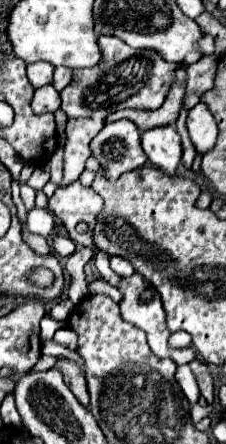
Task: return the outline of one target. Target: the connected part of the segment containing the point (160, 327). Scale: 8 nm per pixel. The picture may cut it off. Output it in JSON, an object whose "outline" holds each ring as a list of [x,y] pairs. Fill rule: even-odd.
{"outline":[[[98,252],[98,256],[96,256],[96,268],[98,268],[98,272],[102,274],[102,278],[106,280],[106,282],[110,282],[112,286],[116,286],[118,290],[122,290],[122,294],[124,294],[124,300],[120,302],[120,308],[122,308],[122,318],[126,320],[126,322],[132,322],[134,326],[138,326],[138,328],[142,328],[144,332],[146,332],[146,336],[148,336],[148,346],[150,346],[150,350],[156,354],[156,356],[160,356],[160,358],[174,358],[176,360],[176,356],[178,356],[178,350],[174,350],[174,348],[170,348],[168,346],[168,338],[170,338],[170,330],[168,330],[168,326],[166,326],[166,314],[164,314],[164,308],[162,308],[162,300],[160,300],[160,294],[156,292],[156,288],[152,290],[152,284],[148,282],[148,280],[144,280],[138,272],[134,272],[132,276],[118,276],[116,272],[112,272],[112,268],[108,266],[108,256],[104,254],[104,252]]]}

